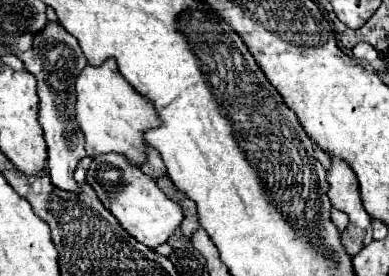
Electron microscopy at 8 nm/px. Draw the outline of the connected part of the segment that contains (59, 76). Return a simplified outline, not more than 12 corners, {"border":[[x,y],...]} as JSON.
{"border":[[59,23],[19,53],[37,79],[51,183],[77,193],[85,153],[75,81],[87,65]]}

